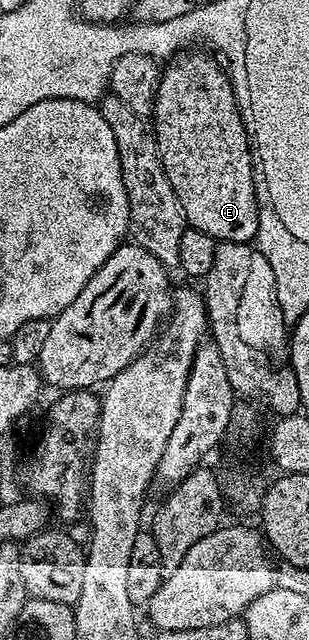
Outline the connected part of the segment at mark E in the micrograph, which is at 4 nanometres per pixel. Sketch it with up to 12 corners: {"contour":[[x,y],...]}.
{"contour":[[224,67],[162,69],[153,133],[184,221],[258,230],[253,144]]}

